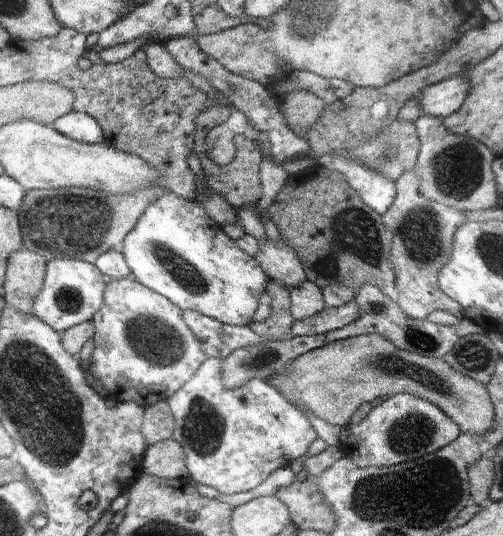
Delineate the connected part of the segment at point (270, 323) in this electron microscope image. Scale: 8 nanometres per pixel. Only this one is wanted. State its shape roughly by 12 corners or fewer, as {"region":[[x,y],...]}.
{"region":[[269,280],[266,293],[271,314],[249,327],[268,341],[291,332],[289,288]]}

